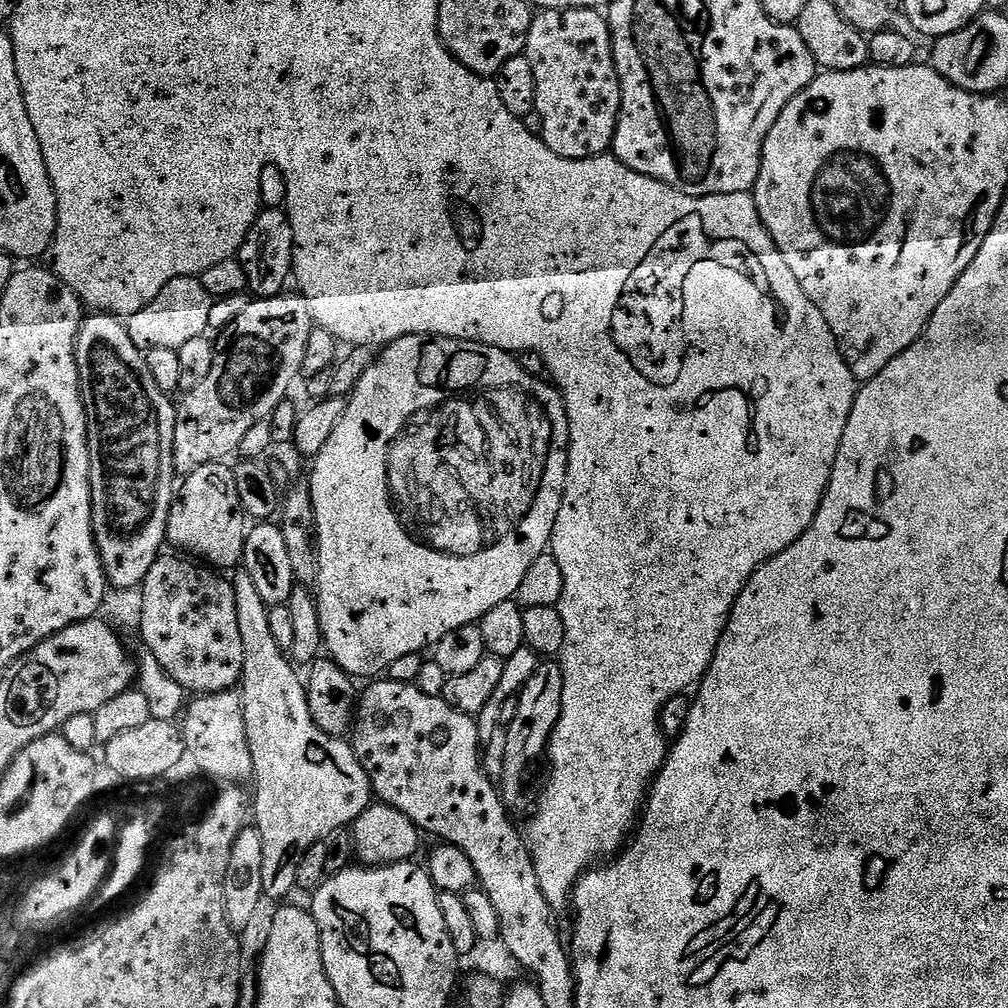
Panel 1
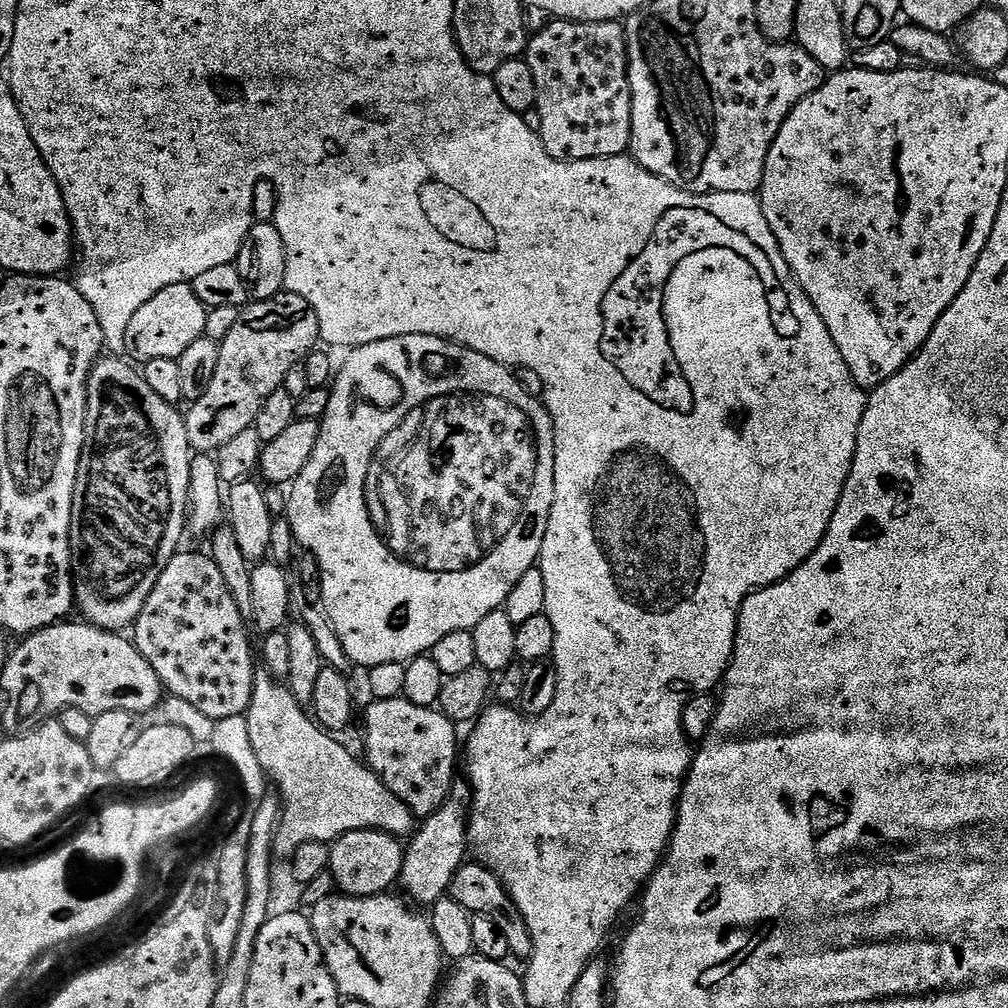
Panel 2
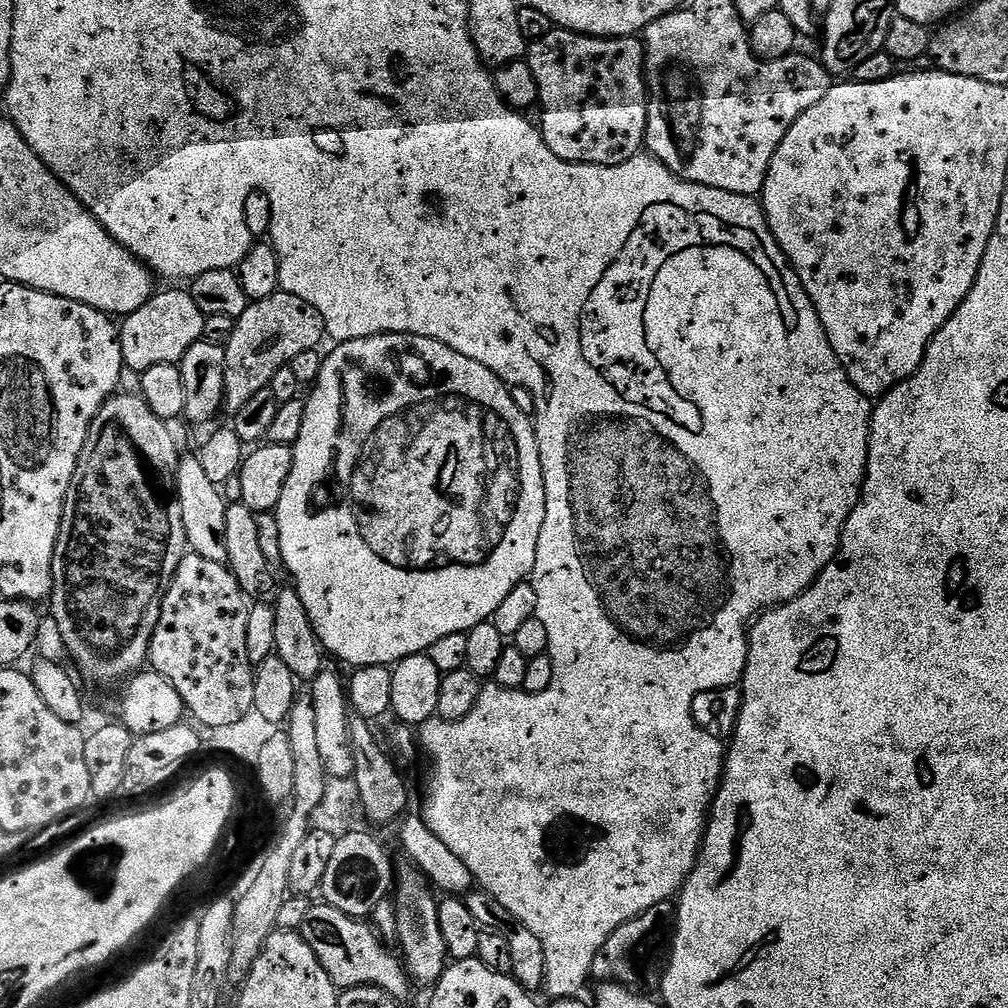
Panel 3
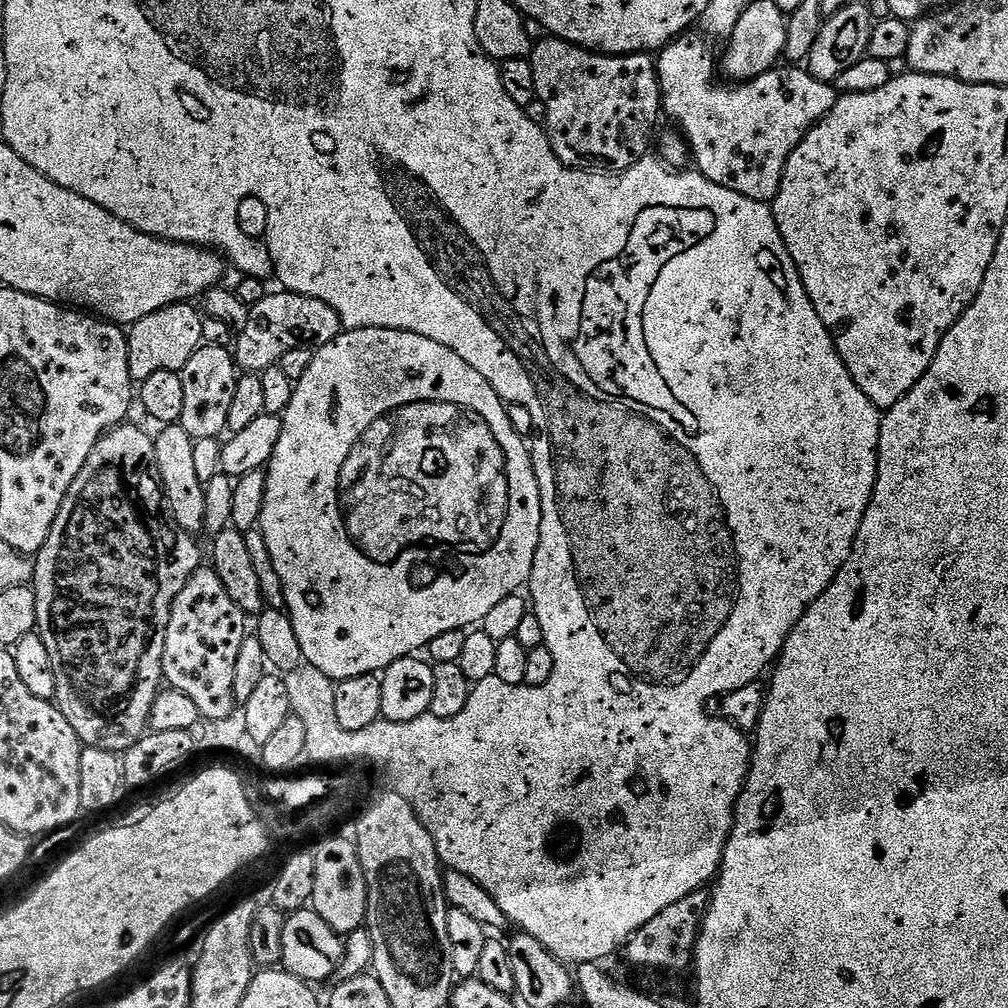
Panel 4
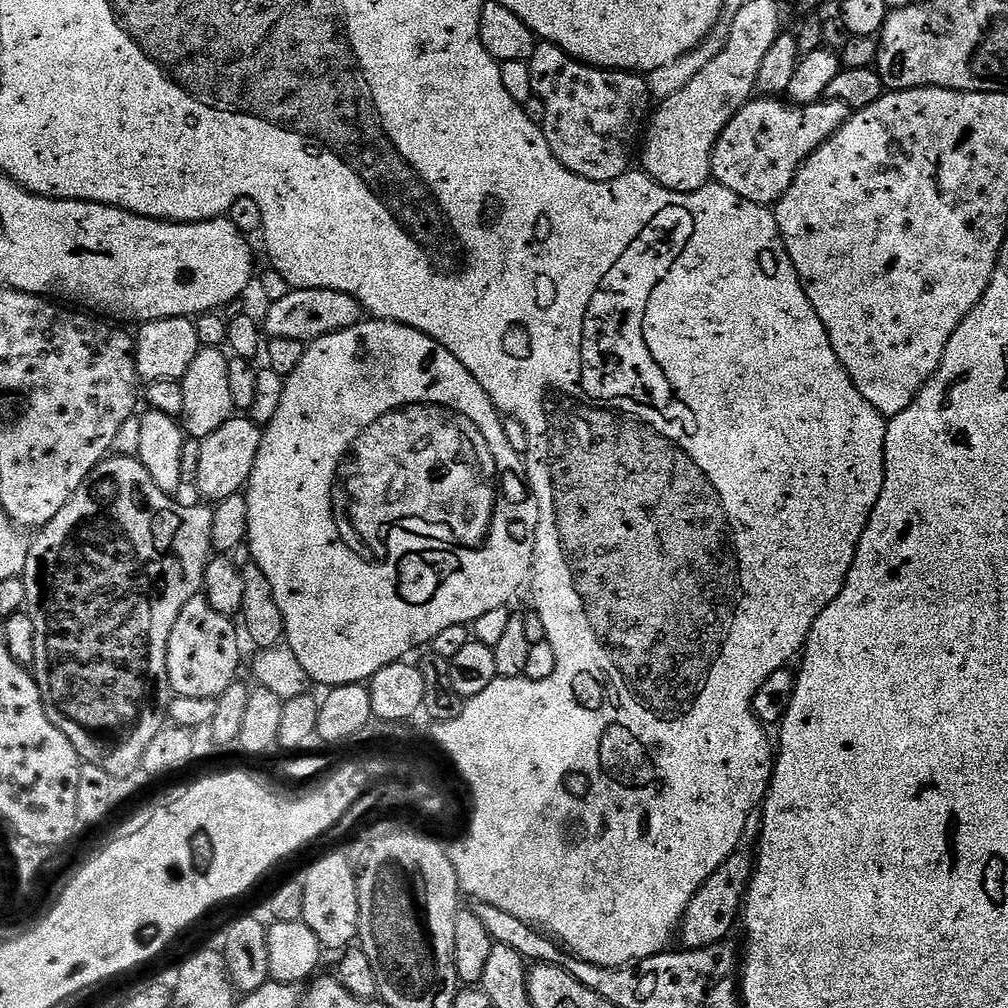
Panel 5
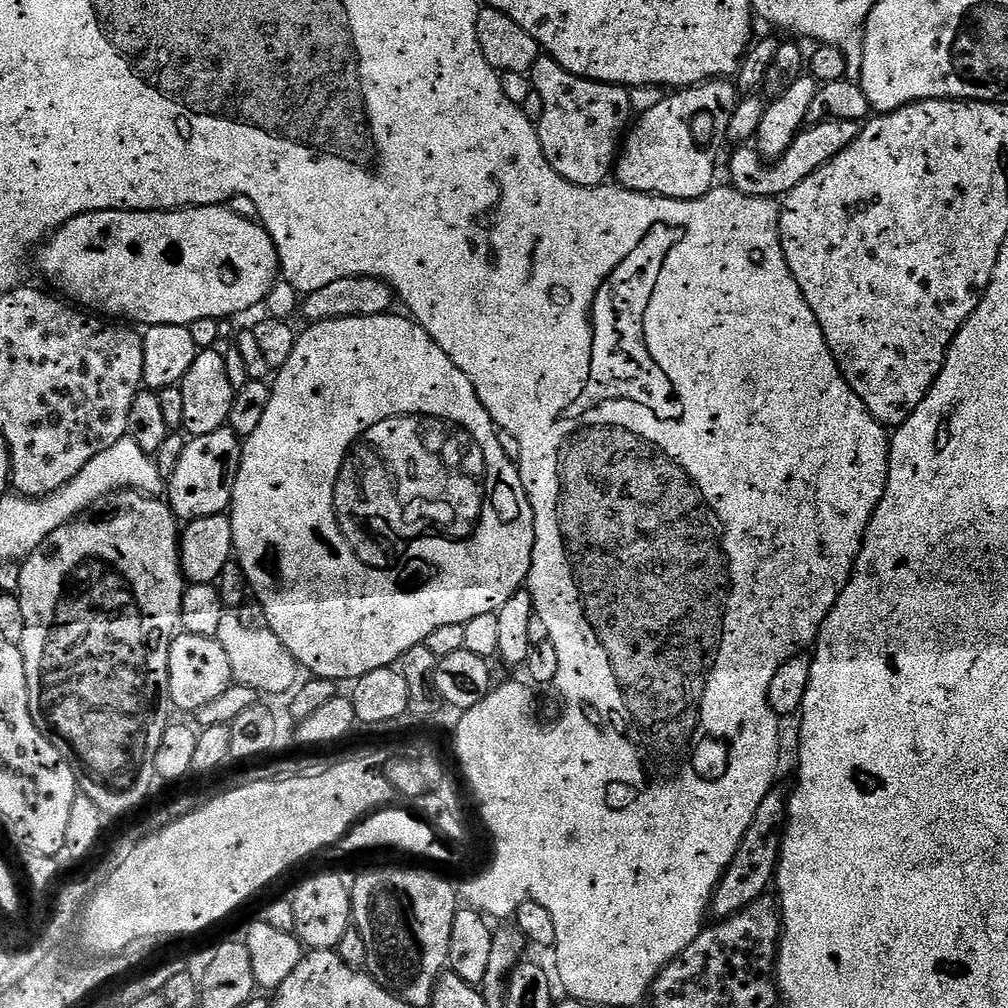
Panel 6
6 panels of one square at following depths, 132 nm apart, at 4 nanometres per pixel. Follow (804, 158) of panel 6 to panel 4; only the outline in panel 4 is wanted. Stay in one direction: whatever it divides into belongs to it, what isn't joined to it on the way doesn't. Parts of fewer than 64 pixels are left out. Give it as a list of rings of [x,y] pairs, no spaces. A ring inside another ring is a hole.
[[[685,34],[679,36],[676,40],[670,41],[665,48],[660,49],[658,55],[655,57],[656,77],[660,80],[660,99],[662,101],[663,115],[665,117],[673,116],[673,118],[680,123],[678,128],[689,146],[690,156],[694,161],[695,171],[701,172],[710,182],[714,182],[718,186],[726,186],[726,190],[734,190],[746,198],[771,202],[775,200],[776,195],[778,194],[780,183],[782,182],[784,171],[786,170],[786,162],[790,158],[790,154],[794,154],[798,142],[802,142],[802,138],[806,138],[808,131],[810,131],[810,129],[822,118],[826,118],[830,114],[830,110],[834,110],[834,106],[838,99],[835,83],[814,78],[812,73],[804,66],[777,66],[771,68],[770,71],[766,74],[762,74],[758,78],[743,81],[739,86],[733,86],[728,82],[723,82],[724,84],[716,84],[716,72],[718,76],[718,60],[717,57],[716,60],[712,57],[711,46],[713,47],[713,45],[709,43],[703,35],[700,35],[701,37],[692,35],[693,34]]]

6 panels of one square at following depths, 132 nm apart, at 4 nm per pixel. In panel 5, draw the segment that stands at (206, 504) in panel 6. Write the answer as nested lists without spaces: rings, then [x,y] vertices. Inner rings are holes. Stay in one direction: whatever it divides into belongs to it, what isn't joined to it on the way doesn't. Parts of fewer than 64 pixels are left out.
[[[236,414],[222,426],[218,426],[214,434],[200,441],[201,454],[194,488],[205,496],[203,497],[205,501],[219,502],[245,491],[250,474],[254,470],[254,458],[258,458],[263,437],[261,425],[255,424],[247,415]]]

